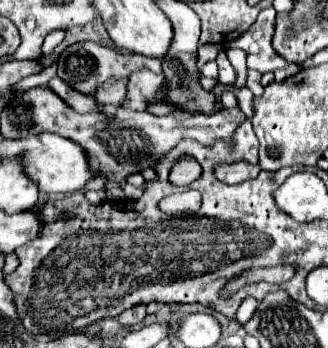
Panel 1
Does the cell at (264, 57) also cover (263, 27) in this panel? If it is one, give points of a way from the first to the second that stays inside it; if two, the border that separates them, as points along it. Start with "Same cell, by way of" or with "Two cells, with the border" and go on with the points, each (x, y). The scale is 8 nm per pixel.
Same cell, by way of (267, 37)

